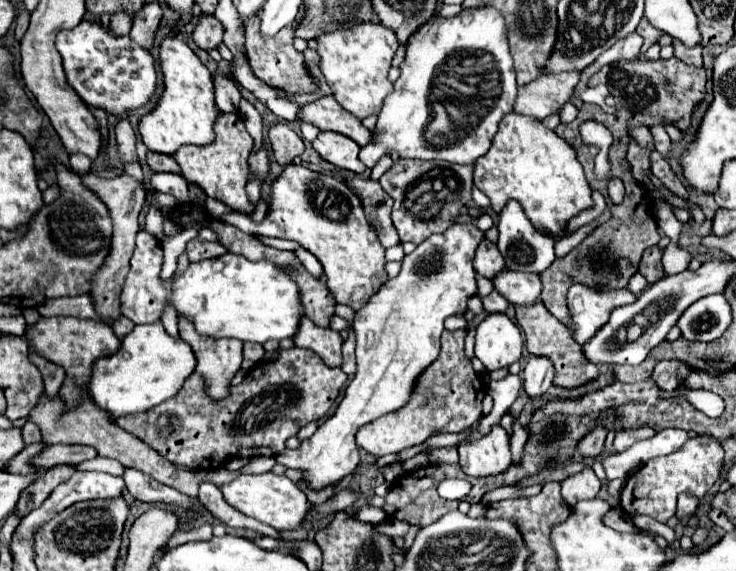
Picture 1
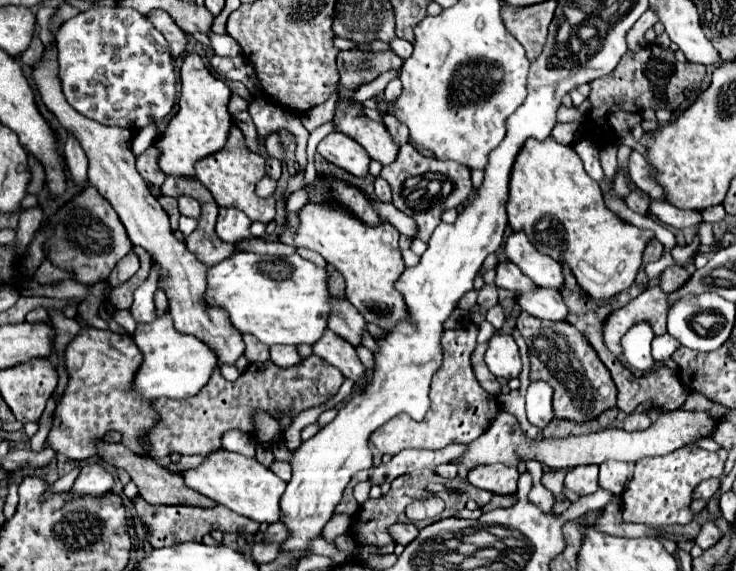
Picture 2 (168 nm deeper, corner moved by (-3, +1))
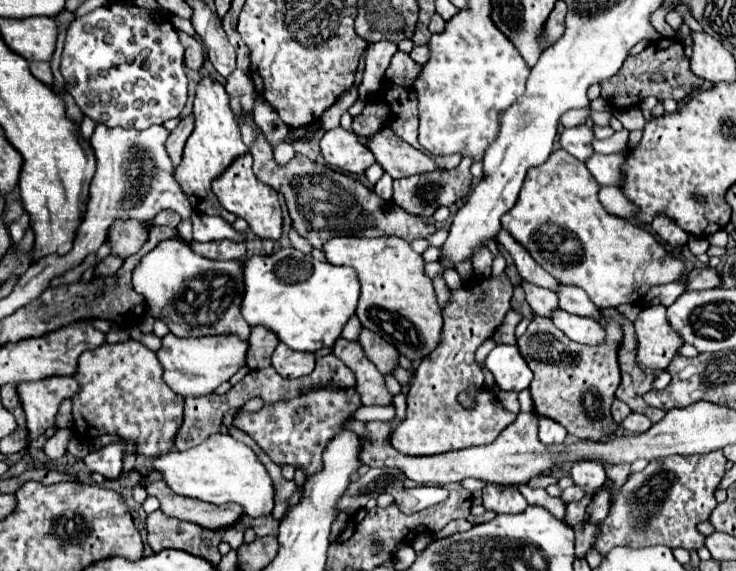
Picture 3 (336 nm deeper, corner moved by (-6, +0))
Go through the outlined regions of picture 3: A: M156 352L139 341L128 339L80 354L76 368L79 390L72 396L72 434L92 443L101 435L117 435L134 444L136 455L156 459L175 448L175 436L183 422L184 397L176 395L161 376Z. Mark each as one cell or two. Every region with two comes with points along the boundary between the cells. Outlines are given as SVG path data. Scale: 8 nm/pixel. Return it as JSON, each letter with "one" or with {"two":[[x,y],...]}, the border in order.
{"A":"one"}

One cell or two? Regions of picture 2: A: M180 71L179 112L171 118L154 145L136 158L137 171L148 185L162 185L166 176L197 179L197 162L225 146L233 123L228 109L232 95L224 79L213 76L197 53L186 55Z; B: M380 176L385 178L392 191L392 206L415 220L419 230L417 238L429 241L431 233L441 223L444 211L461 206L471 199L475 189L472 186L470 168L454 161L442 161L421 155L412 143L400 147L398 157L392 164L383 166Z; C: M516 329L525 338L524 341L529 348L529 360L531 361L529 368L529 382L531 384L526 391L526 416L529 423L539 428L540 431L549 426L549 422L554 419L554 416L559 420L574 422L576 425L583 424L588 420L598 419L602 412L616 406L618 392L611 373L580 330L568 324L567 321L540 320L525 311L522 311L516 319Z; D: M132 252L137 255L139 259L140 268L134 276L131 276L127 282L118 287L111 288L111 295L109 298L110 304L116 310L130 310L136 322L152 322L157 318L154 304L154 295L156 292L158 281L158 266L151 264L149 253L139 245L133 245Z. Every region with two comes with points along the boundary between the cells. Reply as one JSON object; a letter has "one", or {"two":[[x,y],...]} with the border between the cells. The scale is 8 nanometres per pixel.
{"A":{"two":[[154,144],[160,153],[158,165],[166,175]]},"B":"one","C":{"two":[[531,383],[535,380],[542,380],[548,384],[552,390],[551,406],[554,415]]},"D":{"two":[[151,264],[147,277],[133,291],[130,309]]}}

